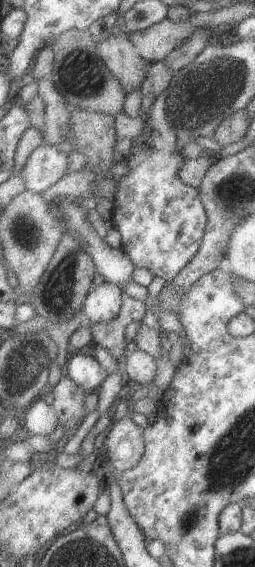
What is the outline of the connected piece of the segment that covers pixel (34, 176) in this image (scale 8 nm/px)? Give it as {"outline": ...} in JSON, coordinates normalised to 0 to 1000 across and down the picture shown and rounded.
{"outline":[[[204,254],[157,256],[110,275],[94,309],[110,335],[184,339],[267,307],[275,295],[271,266],[235,266]]]}

